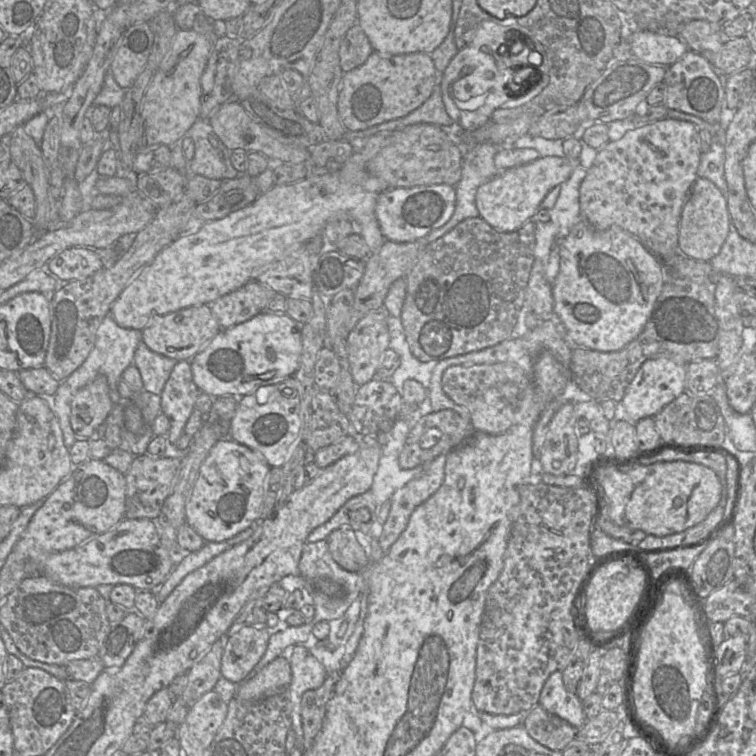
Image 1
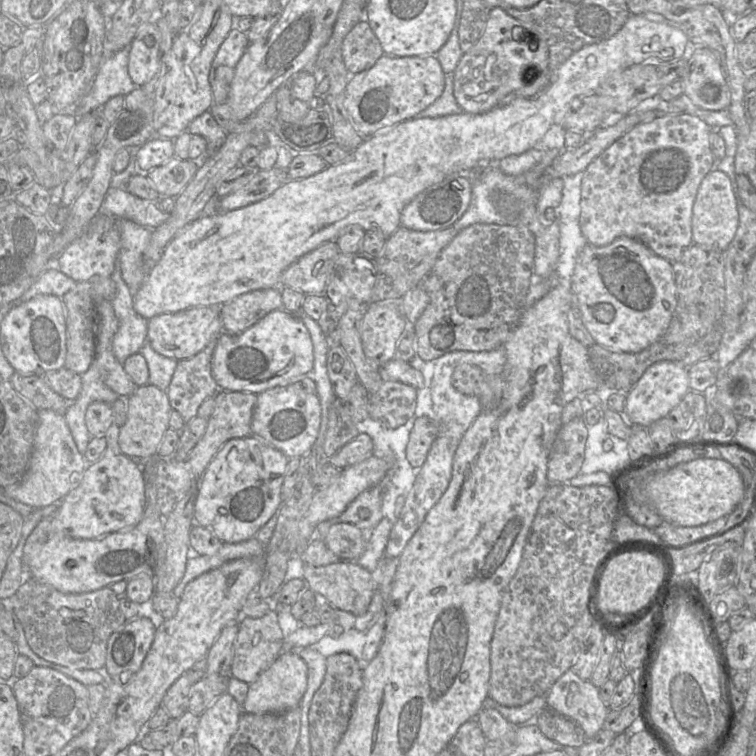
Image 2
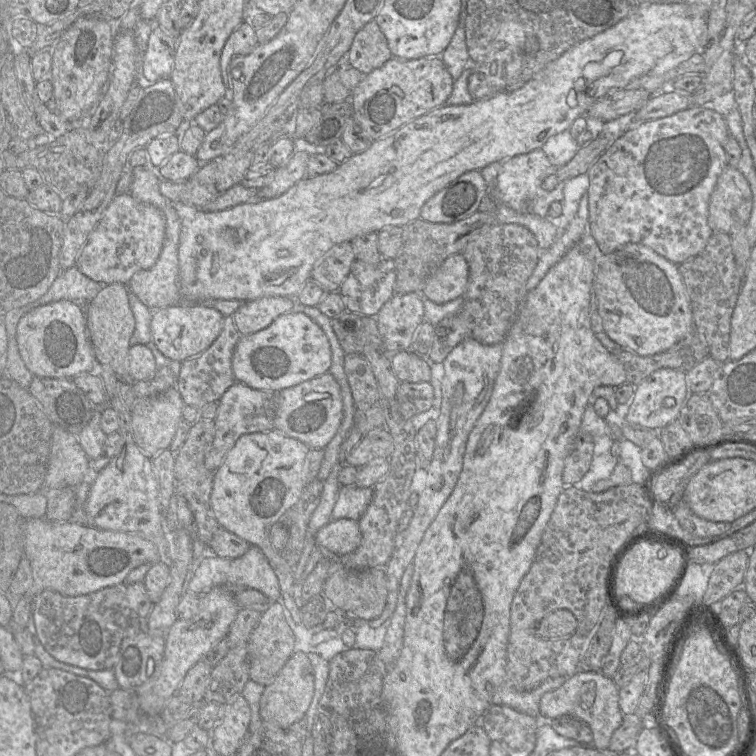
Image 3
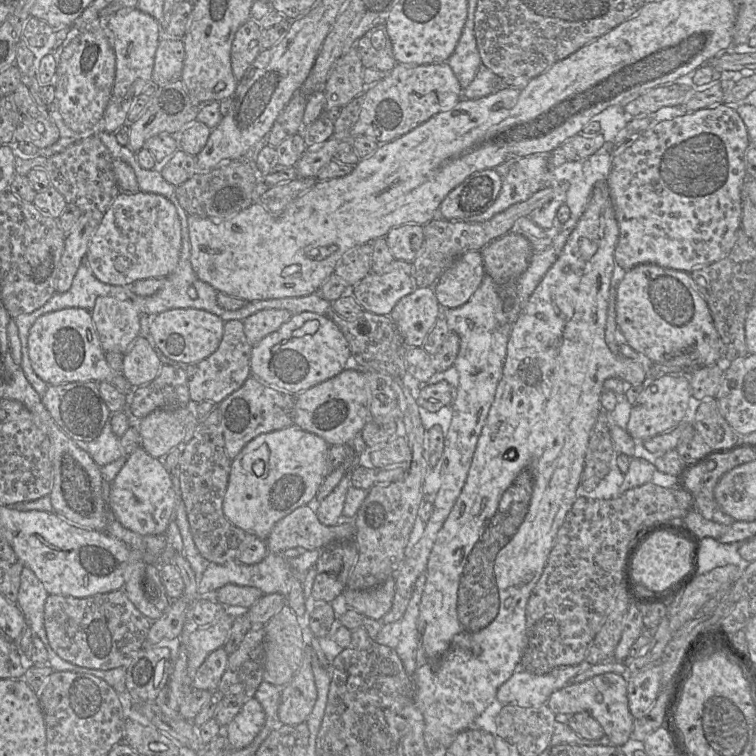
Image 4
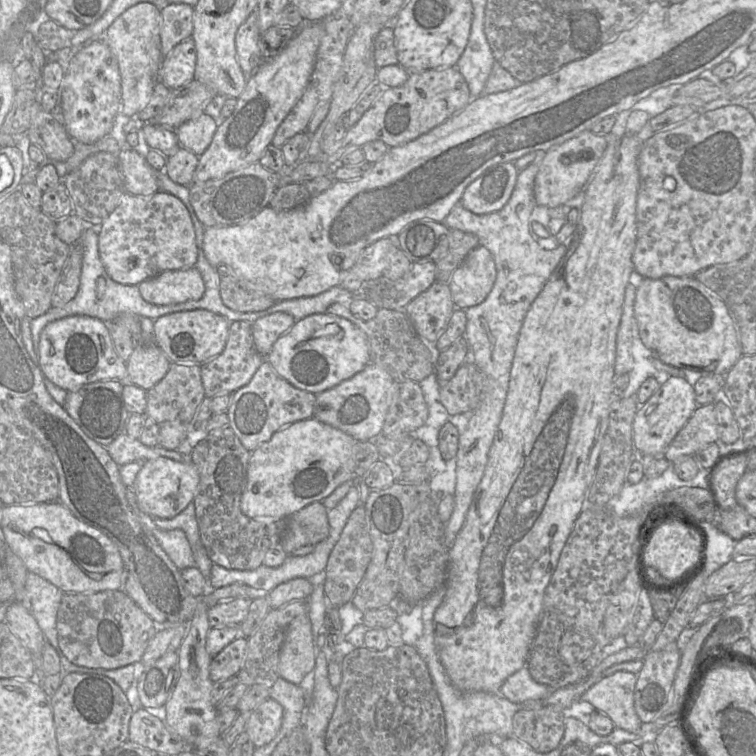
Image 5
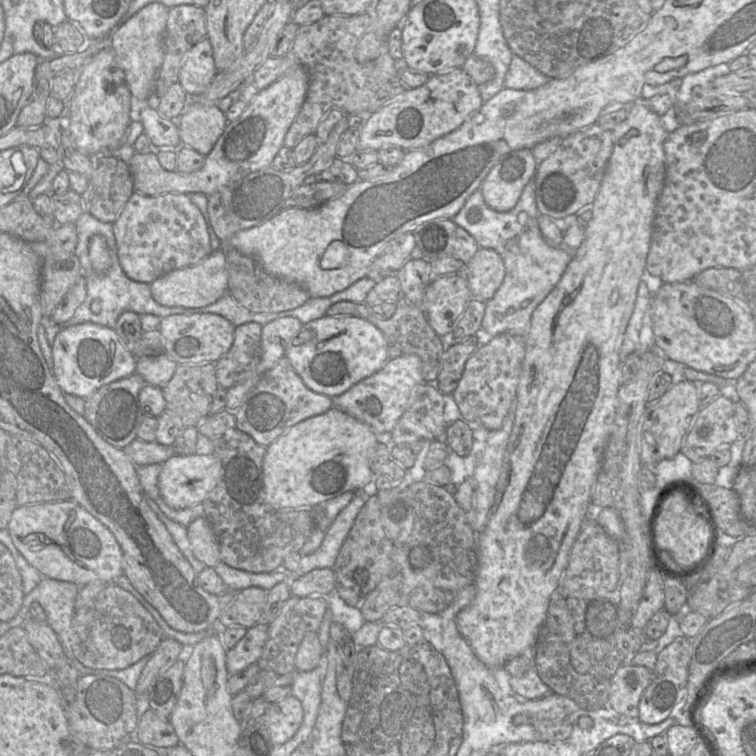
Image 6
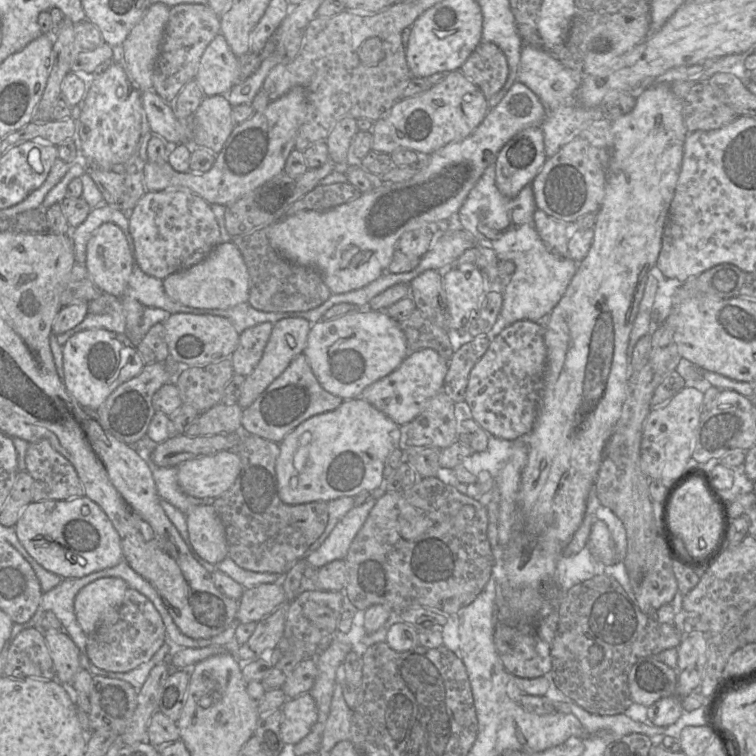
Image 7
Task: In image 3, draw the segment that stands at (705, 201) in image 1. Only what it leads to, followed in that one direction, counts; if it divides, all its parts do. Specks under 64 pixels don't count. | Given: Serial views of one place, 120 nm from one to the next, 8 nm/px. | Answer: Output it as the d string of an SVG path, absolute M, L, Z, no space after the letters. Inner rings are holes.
M734 167L726 168L710 197L710 228L714 233L731 235L735 229L747 224L752 204L752 192L745 177Z

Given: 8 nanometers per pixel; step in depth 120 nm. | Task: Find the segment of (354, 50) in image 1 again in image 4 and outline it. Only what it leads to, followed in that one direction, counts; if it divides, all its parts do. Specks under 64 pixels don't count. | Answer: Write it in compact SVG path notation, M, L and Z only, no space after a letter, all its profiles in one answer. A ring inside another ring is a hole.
M385 24L371 28L356 41L354 47L365 68L389 72L397 64Z

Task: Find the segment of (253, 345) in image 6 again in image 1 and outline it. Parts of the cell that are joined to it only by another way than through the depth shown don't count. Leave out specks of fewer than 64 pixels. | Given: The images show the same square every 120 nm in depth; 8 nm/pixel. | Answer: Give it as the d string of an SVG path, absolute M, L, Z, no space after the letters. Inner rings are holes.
M177 361L160 394L161 412L170 421L167 440L171 447L181 435L201 392L193 381L190 361Z

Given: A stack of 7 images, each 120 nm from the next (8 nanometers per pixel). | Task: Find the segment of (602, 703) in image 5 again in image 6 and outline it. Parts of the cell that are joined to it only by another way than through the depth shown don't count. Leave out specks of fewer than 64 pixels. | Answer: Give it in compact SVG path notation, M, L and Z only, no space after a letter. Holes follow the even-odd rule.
M622 665L614 674L609 692L608 705L621 715L638 718L638 705L644 690L653 680L653 671L643 666Z

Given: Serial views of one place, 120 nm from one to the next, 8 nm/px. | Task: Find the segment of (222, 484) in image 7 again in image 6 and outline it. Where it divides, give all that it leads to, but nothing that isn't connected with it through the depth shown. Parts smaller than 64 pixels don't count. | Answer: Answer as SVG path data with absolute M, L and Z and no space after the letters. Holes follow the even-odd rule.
M176 454L162 464L158 488L164 502L171 508L183 509L197 503L215 488L222 470L220 460L213 454Z

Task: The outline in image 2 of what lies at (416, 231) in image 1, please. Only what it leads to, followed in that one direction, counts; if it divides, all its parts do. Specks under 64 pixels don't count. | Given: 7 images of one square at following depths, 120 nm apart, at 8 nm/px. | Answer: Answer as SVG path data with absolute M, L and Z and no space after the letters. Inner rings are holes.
M452 175L413 198L402 210L401 227L415 231L443 230L451 227L466 212L472 194L472 175Z

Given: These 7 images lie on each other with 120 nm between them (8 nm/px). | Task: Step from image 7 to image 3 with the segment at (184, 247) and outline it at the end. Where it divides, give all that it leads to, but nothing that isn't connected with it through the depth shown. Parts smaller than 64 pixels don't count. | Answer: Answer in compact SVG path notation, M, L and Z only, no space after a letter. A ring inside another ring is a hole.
M129 192L116 194L80 250L75 267L95 282L127 285L132 276L158 260L165 237L165 217L156 207L134 199Z

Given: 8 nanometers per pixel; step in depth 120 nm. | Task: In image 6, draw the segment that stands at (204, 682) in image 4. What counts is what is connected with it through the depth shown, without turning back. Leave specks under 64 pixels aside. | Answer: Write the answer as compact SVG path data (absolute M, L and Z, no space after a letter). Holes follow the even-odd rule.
M257 623L253 627L247 628L244 637L234 647L227 649L226 669L229 675L257 663L267 639L268 624Z

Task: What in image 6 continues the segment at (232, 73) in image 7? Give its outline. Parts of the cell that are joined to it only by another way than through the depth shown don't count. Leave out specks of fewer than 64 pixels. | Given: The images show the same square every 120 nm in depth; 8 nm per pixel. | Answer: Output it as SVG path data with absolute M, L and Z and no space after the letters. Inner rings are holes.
M205 37L185 55L178 82L188 95L198 95L206 89L217 73L213 49L209 39Z

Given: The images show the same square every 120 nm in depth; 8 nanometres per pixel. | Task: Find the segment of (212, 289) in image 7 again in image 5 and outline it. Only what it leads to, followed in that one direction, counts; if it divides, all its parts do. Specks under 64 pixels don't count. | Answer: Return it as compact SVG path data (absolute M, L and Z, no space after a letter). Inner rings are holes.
M196 267L165 271L137 286L142 298L154 305L199 300L205 292L203 278Z

